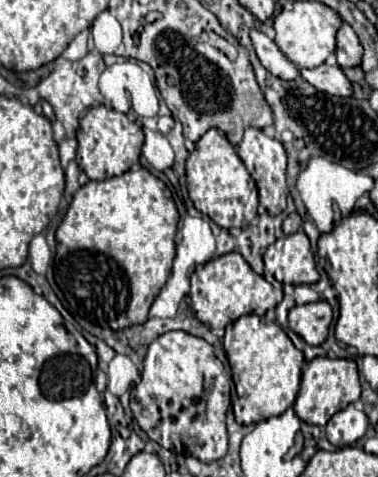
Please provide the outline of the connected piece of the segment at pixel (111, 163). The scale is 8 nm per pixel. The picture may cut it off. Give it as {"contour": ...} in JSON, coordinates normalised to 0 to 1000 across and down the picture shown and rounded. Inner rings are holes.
{"contour":[[[249,222],[212,252],[201,294],[206,294],[206,314],[201,314],[206,348],[228,361],[238,377],[280,377],[328,365],[344,348],[354,348],[370,335],[381,277],[365,260],[344,256],[333,239],[280,222]]]}

